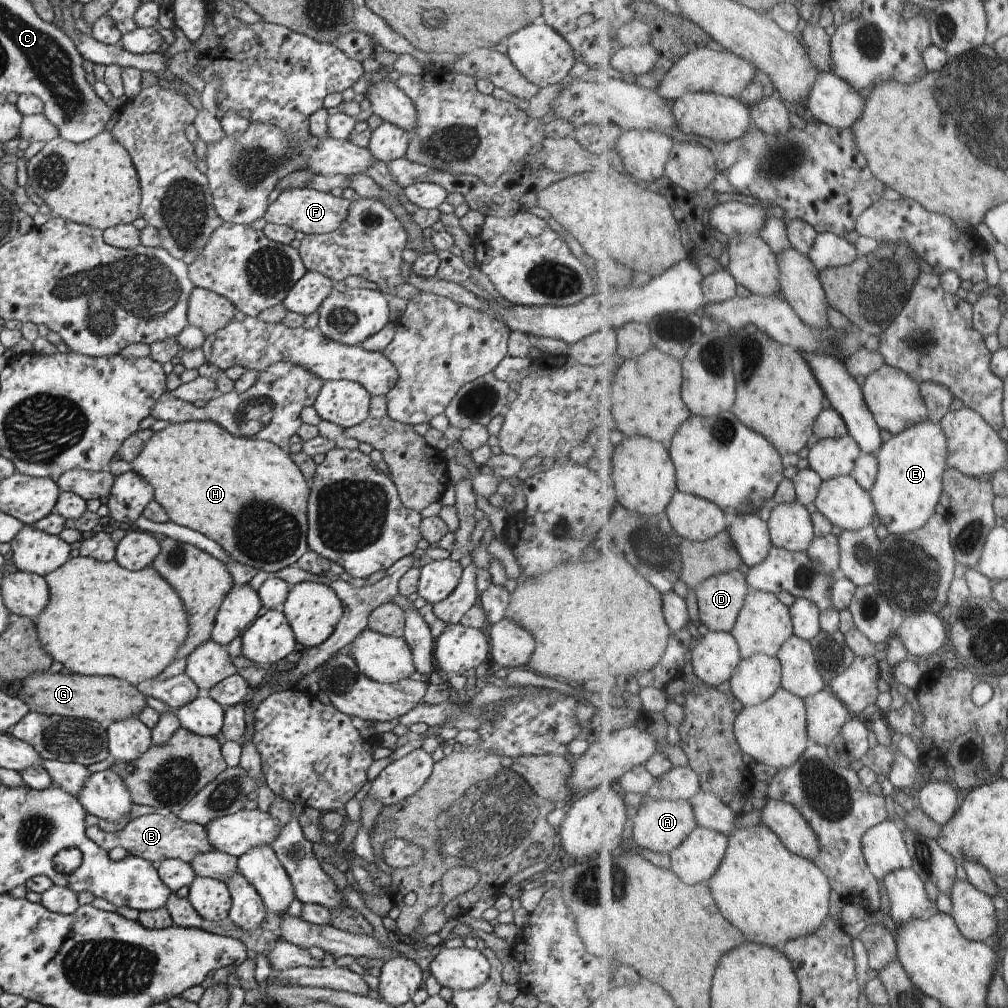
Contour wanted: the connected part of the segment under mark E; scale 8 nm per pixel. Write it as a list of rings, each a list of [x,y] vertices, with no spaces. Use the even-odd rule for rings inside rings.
[[[931,420],[893,436],[880,452],[881,471],[873,488],[878,516],[890,534],[903,535],[924,528],[944,498],[949,466],[949,436],[942,424]]]

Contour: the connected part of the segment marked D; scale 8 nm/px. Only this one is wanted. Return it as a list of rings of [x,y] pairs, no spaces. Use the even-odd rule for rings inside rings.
[[[738,569],[706,579],[696,589],[702,622],[714,631],[733,631],[751,590],[747,574]]]

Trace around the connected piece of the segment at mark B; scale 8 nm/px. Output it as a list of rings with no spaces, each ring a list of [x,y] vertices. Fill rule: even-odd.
[[[175,811],[165,816],[153,813],[130,819],[122,830],[110,832],[94,825],[87,828],[85,833],[104,850],[110,851],[118,846],[127,850],[130,856],[146,859],[154,865],[164,859],[180,859],[191,864],[191,860],[197,854],[215,850],[208,842],[206,829],[201,824],[182,820]]]

